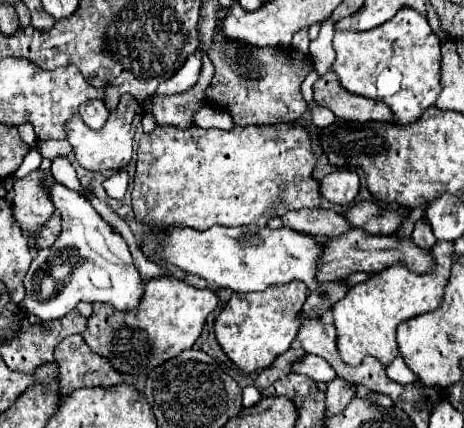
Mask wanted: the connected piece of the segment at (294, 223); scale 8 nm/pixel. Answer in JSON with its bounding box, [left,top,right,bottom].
[282,210,348,236]

